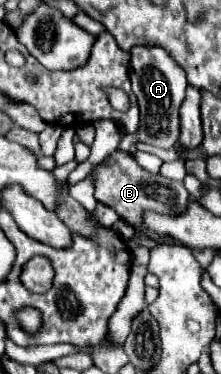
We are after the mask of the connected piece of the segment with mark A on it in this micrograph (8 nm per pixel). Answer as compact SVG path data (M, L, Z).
M134 47L130 51L132 55L132 91L138 97L140 105L140 129L138 129L138 141L170 149L178 143L180 137L180 105L186 95L186 75L180 71L182 67L176 65L176 61L162 49L162 47Z

